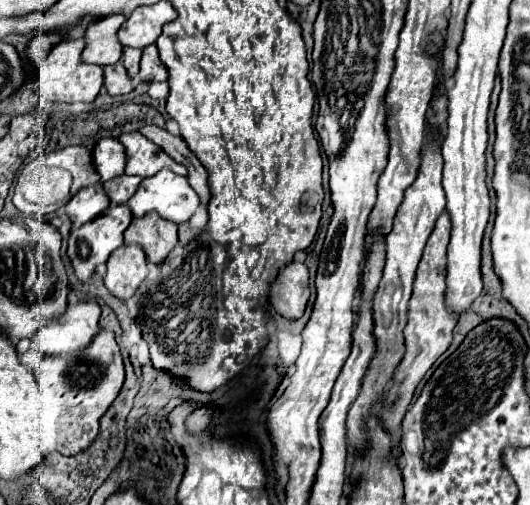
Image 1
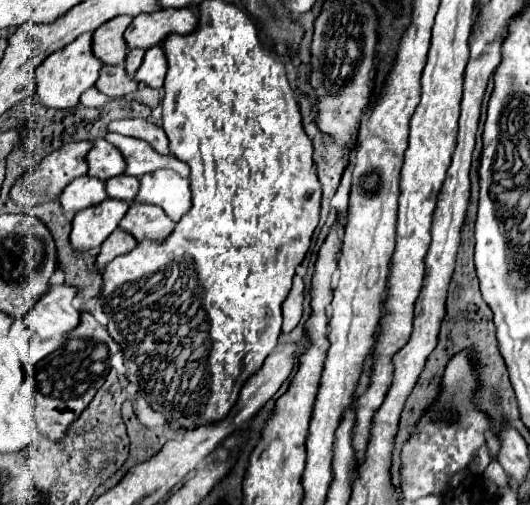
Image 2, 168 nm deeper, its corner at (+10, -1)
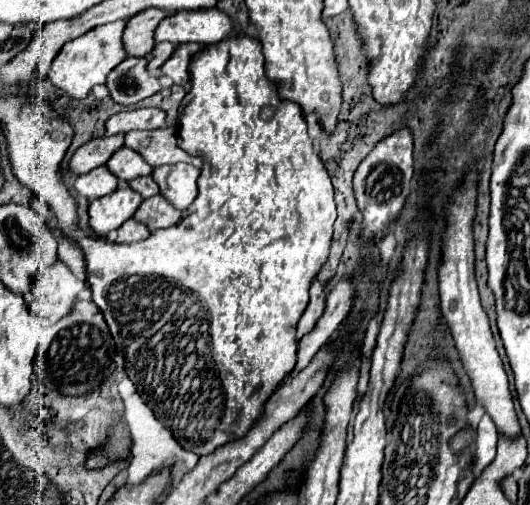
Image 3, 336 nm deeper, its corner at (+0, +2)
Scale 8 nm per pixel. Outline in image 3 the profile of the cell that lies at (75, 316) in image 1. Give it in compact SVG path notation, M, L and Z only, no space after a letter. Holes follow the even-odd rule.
M58 260L40 270L32 288L34 302L30 304L30 312L58 320L70 312L78 292L84 288L86 284L78 280L64 262Z

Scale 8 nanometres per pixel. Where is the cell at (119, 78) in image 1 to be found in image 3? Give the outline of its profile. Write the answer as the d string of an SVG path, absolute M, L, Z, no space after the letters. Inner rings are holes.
M128 56L108 74L106 86L114 102L130 106L162 90L158 78L148 74L148 62L150 56L144 58Z

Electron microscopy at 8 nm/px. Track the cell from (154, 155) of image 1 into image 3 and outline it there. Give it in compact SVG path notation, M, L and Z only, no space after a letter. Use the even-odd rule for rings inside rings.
M174 126L158 130L132 130L126 134L126 146L138 152L154 168L176 162L188 162L196 168L202 168L202 158L190 156L178 146Z

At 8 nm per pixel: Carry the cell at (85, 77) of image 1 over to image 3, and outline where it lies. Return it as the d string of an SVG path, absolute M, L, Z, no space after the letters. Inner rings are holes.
M116 20L110 24L96 26L94 30L88 30L80 38L74 38L66 46L62 46L48 72L48 78L54 82L54 86L64 90L72 98L84 98L92 90L92 86L104 84L110 70L116 68L128 56L122 44L122 32L126 28L126 22L128 20Z

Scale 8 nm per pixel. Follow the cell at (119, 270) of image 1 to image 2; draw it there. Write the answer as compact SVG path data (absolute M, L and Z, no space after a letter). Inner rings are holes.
M116 229L116 231L102 243L102 247L100 247L100 253L98 253L98 257L96 257L96 269L98 269L98 273L100 273L112 259L116 259L116 257L120 257L120 255L124 255L124 253L130 253L132 247L136 247L136 245L138 245L138 241L132 239L132 235Z

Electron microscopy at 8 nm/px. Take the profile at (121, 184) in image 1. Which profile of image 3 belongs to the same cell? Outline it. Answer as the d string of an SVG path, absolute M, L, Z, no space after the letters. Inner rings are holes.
M144 176L144 178L132 180L130 182L130 188L134 188L136 192L140 192L142 198L150 198L150 196L154 196L154 194L160 192L160 188L158 188L158 184L154 182L152 176Z

